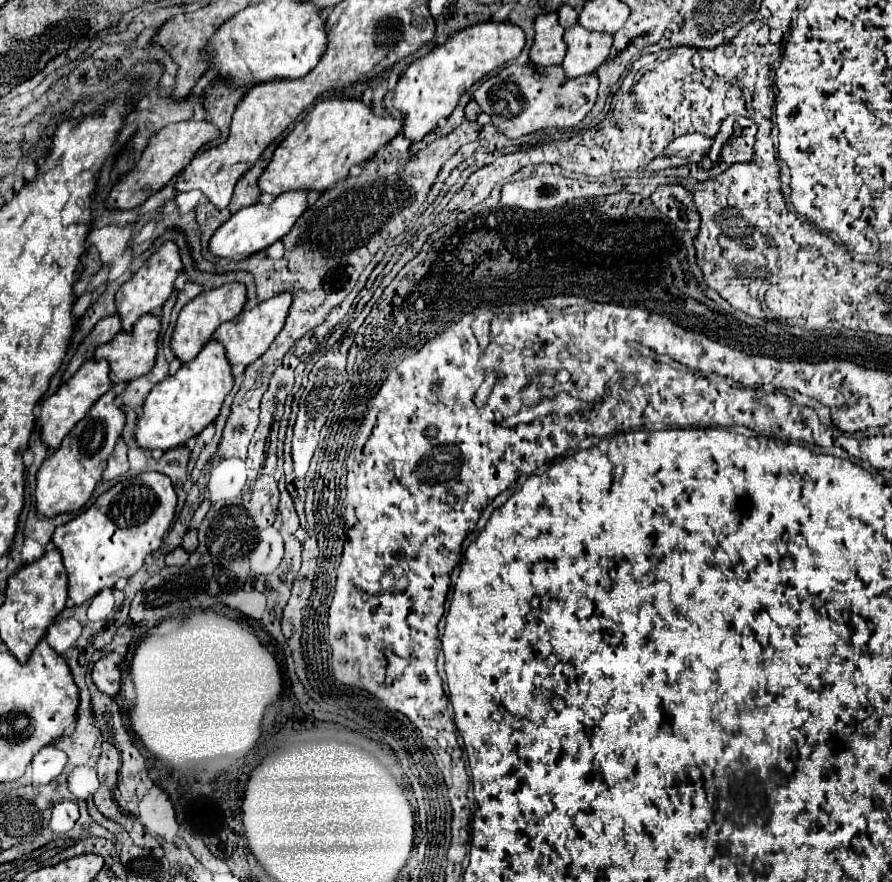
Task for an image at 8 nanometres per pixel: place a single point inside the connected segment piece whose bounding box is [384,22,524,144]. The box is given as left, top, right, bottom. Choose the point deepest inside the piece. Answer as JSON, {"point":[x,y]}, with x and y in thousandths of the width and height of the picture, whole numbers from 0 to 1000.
{"point":[481,102]}

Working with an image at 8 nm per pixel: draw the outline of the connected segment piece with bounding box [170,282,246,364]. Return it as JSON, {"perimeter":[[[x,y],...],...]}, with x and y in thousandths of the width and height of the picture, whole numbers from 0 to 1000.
{"perimeter":[[[251,322],[247,327],[240,327],[240,329],[233,329],[233,331],[226,331],[222,333],[217,340],[213,340],[200,363],[197,363],[197,370],[195,370],[195,376],[191,381],[191,395],[195,399],[195,404],[209,413],[213,410],[215,406],[220,406],[220,401],[226,397],[226,392],[238,383],[238,379],[242,376],[242,372],[253,365],[253,363],[262,363],[271,349],[274,349],[274,342],[276,342],[276,324],[274,322]]]}

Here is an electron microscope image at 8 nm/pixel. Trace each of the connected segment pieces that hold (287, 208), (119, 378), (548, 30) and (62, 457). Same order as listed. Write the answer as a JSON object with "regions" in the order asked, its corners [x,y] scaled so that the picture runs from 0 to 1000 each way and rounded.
{"regions":[[[[327,215],[327,218],[318,218],[316,222],[307,224],[303,231],[289,229],[285,234],[267,238],[265,243],[258,245],[256,252],[251,252],[238,265],[238,270],[233,274],[235,286],[247,293],[269,293],[269,290],[283,290],[296,281],[300,281],[303,277],[314,272],[316,265],[325,263],[325,259],[332,254],[332,249],[343,238],[343,224],[345,224],[345,218]]],[[[161,356],[152,367],[148,376],[132,376],[123,388],[114,390],[108,395],[105,408],[121,408],[123,413],[123,431],[128,435],[132,433],[146,433],[150,429],[157,429],[159,424],[168,422],[175,408],[175,388],[177,388],[177,376],[179,376],[179,361],[170,356]]],[[[608,16],[599,23],[599,50],[594,54],[594,70],[603,75],[628,73],[635,61],[635,50],[630,45],[632,32],[626,25],[626,16]]],[[[119,444],[85,481],[85,485],[72,497],[70,506],[49,522],[40,542],[40,578],[47,585],[85,580],[101,567],[103,556],[114,542],[119,522],[139,485],[139,467],[128,458],[128,451],[128,444]]]]}

